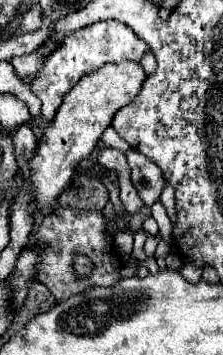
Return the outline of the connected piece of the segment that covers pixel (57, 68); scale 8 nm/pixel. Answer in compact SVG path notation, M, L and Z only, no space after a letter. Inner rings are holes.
M108 20L108 22L96 22L92 26L80 28L76 32L72 32L70 36L64 38L62 46L52 52L46 58L44 70L38 72L38 76L34 78L34 82L30 84L32 92L40 98L42 102L42 118L46 122L50 122L56 114L56 110L62 104L64 94L84 76L90 74L98 68L102 68L108 62L124 62L124 60L134 60L140 62L144 52L148 50L146 42L142 42L130 28L126 28L126 24L120 24L116 20Z

